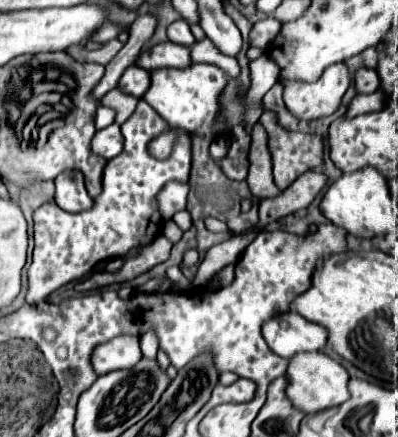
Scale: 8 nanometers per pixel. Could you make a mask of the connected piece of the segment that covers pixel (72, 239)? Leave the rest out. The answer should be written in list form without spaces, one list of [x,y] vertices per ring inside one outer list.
[[[139,100],[133,116],[121,126],[125,146],[119,156],[107,162],[103,174],[103,192],[95,198],[95,206],[91,210],[71,214],[61,210],[57,204],[47,202],[35,210],[35,248],[31,266],[27,270],[27,304],[43,302],[51,292],[55,292],[63,284],[89,276],[97,262],[125,256],[129,248],[145,244],[149,238],[161,234],[163,226],[161,216],[157,212],[155,194],[171,180],[187,182],[191,168],[191,142],[187,134],[179,134],[171,158],[157,162],[149,156],[149,140],[167,128],[169,124],[145,100]]]

